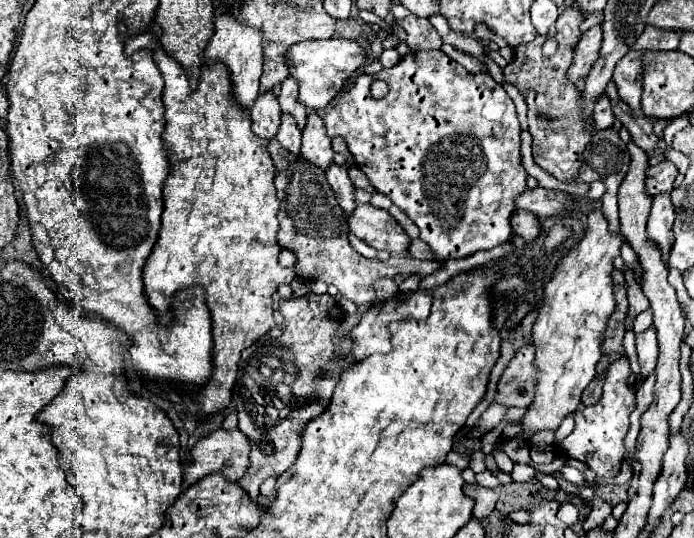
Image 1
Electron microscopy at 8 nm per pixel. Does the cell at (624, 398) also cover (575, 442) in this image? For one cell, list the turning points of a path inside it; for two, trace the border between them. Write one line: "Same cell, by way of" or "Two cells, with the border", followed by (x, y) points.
Same cell, by way of (620, 399), (610, 420)

